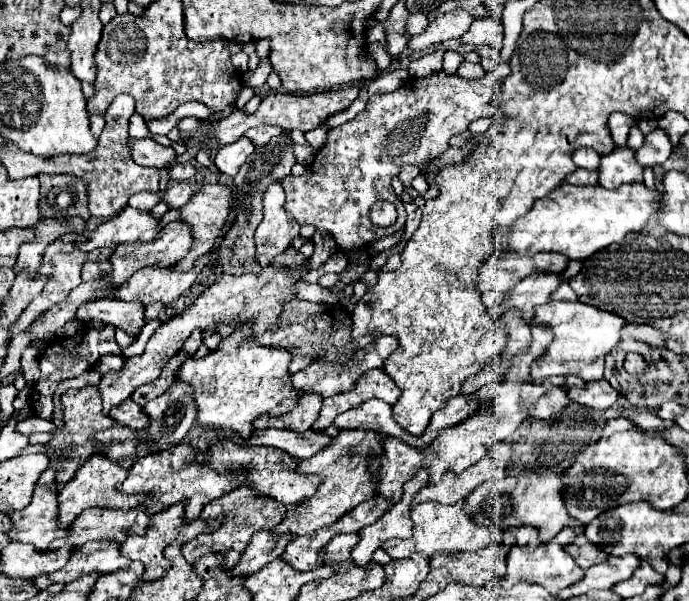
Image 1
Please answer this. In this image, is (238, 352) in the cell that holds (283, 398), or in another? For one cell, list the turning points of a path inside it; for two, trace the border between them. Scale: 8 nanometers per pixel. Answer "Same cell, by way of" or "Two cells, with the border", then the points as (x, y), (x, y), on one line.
Same cell, by way of (267, 381)

